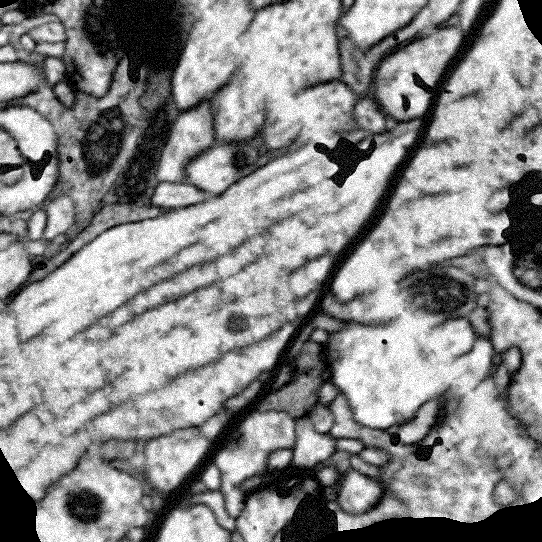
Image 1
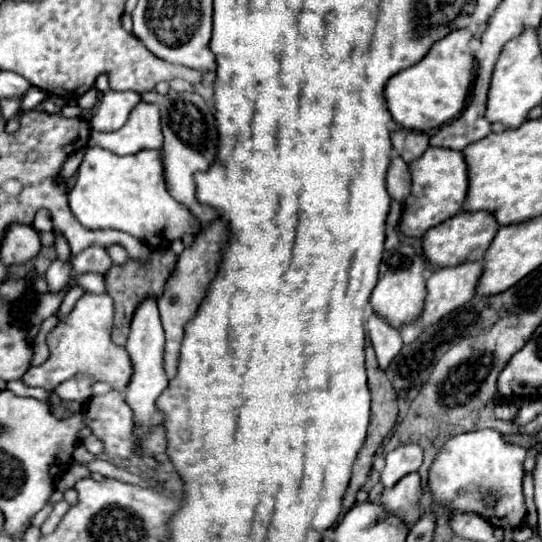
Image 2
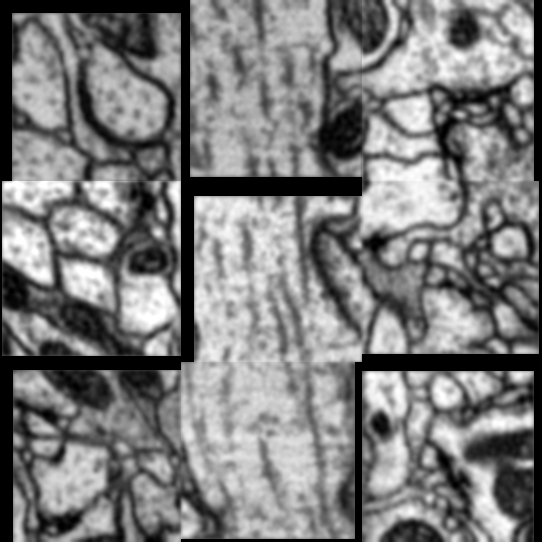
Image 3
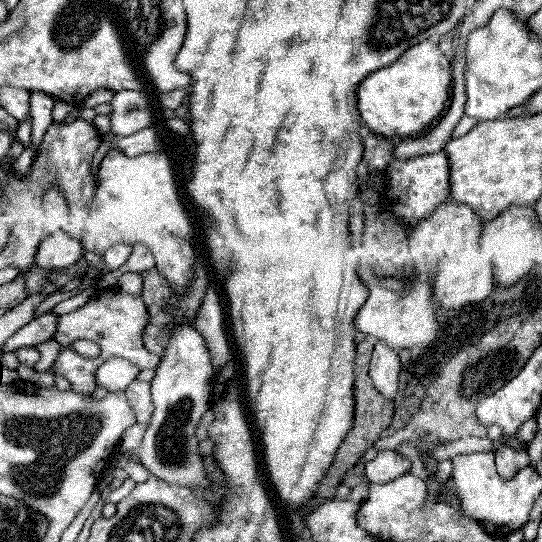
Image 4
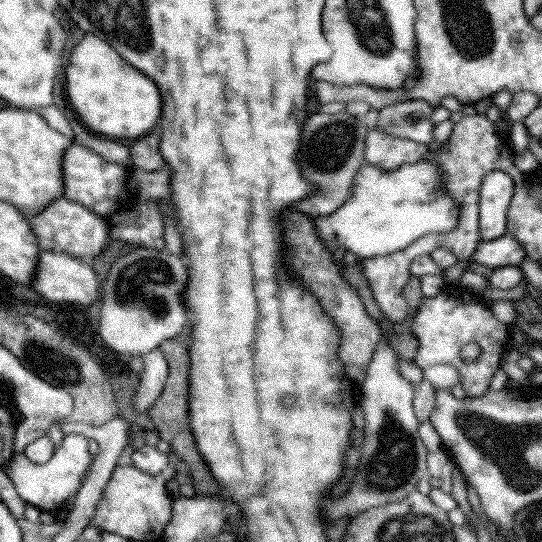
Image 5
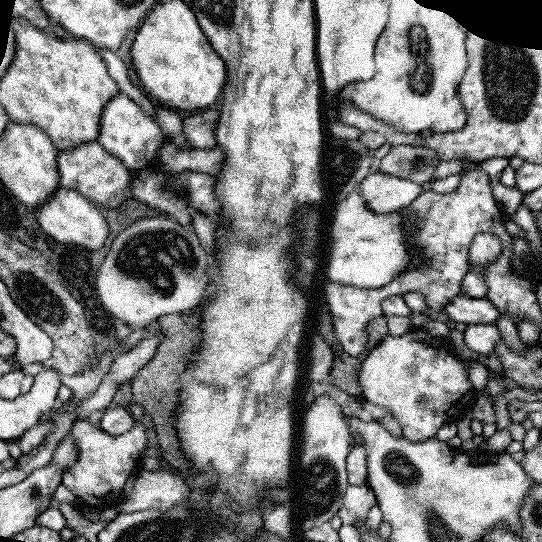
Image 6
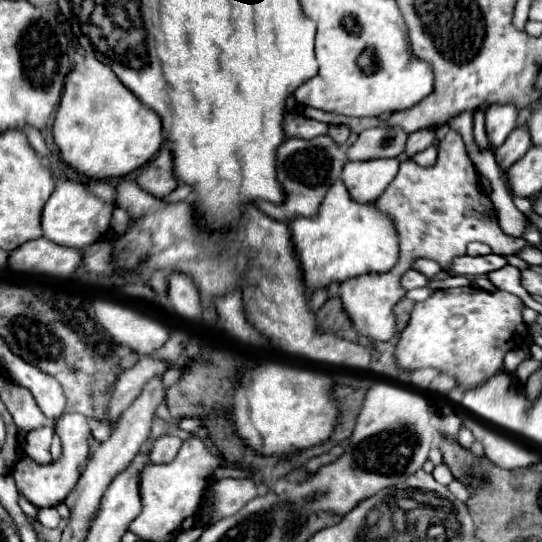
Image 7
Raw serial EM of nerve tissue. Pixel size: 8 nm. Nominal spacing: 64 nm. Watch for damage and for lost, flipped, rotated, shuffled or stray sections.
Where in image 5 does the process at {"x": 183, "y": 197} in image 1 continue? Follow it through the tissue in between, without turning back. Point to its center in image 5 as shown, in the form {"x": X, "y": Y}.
{"x": 155, "y": 368}

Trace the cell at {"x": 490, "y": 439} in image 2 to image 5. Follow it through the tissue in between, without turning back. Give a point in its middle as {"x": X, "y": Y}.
{"x": 46, "y": 486}

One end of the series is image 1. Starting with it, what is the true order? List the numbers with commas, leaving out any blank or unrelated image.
1, 2, 3, 4, 5, 6, 7

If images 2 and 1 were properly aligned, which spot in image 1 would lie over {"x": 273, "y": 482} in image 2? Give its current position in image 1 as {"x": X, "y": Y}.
{"x": 73, "y": 344}

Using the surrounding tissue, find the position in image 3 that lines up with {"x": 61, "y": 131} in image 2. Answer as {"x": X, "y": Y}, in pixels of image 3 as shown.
{"x": 474, "y": 134}

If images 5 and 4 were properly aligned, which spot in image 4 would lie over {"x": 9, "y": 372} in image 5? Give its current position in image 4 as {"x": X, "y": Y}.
{"x": 539, "y": 377}

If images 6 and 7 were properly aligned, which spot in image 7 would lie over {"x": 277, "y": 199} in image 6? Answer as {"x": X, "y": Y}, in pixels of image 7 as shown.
{"x": 238, "y": 209}

